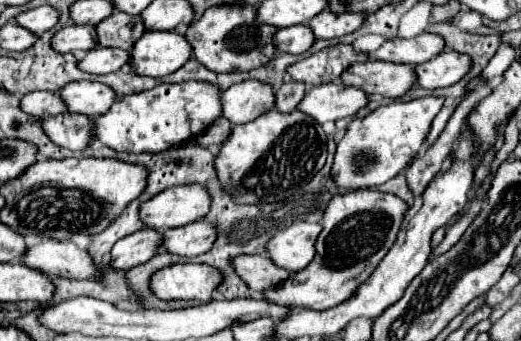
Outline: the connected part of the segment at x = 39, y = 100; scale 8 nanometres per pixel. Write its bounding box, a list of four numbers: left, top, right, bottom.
[21,91,67,117]

